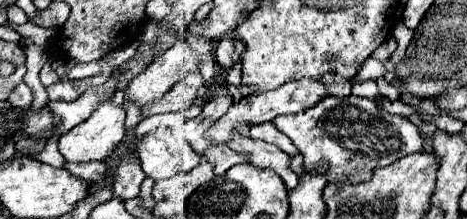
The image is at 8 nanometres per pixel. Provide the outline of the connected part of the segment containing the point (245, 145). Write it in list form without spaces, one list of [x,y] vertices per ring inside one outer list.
[[[240,135],[230,141],[230,149],[234,149],[236,153],[242,153],[242,155],[248,155],[248,161],[258,167],[262,165],[262,167],[274,169],[282,177],[282,181],[288,189],[294,189],[300,181],[300,177],[290,169],[290,155],[280,151],[276,145],[270,145],[264,141],[254,141],[250,137]]]

